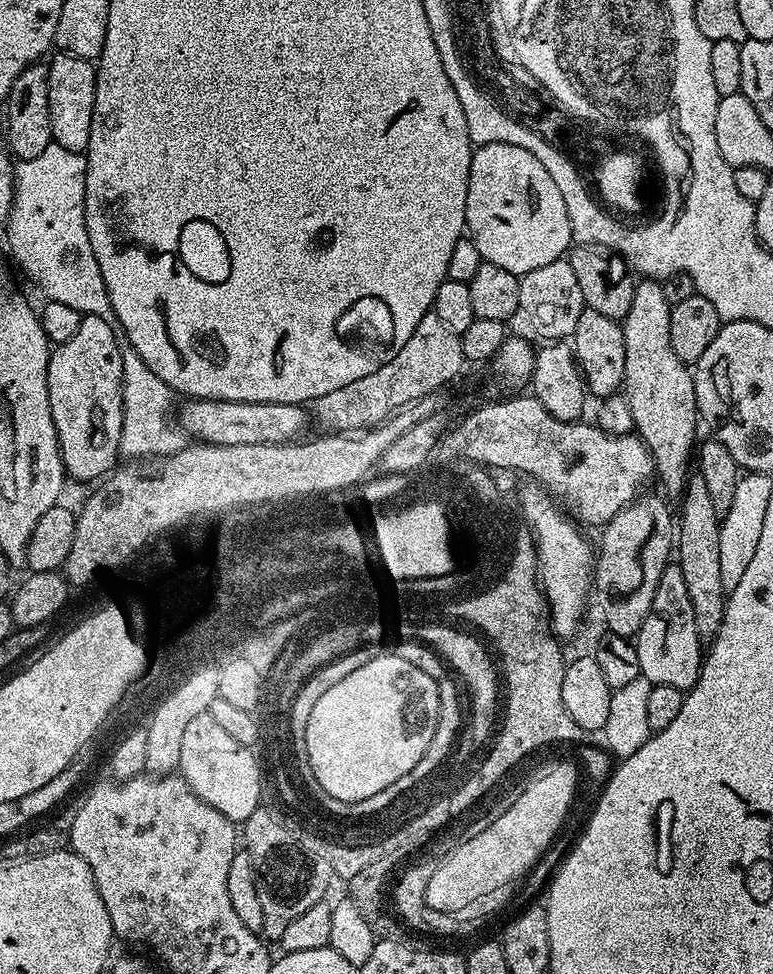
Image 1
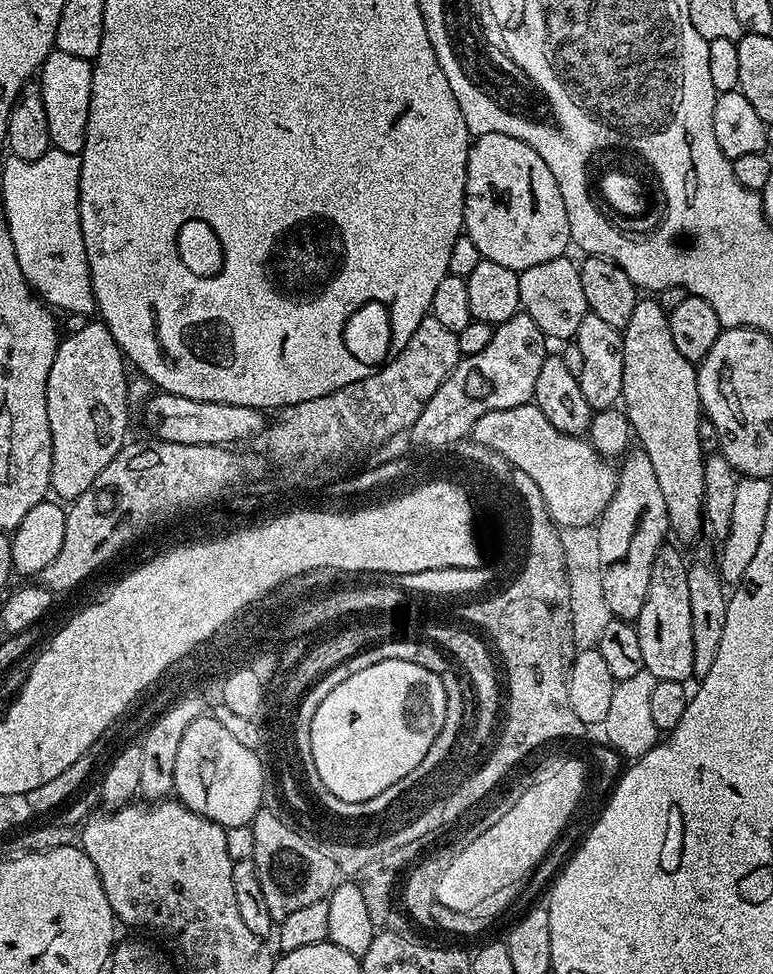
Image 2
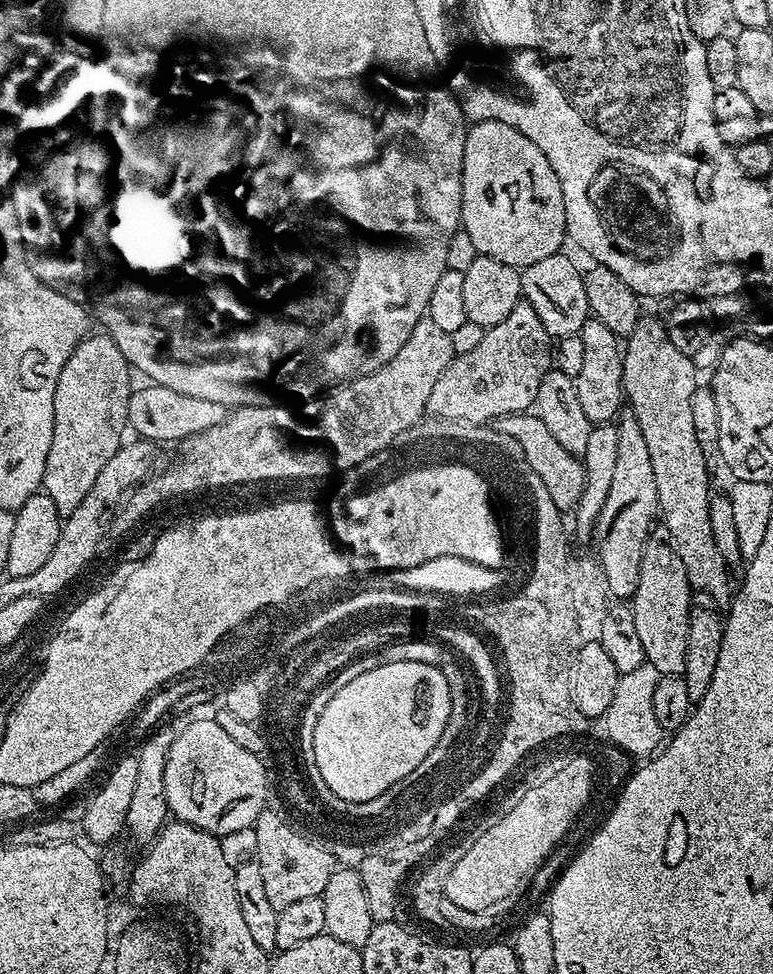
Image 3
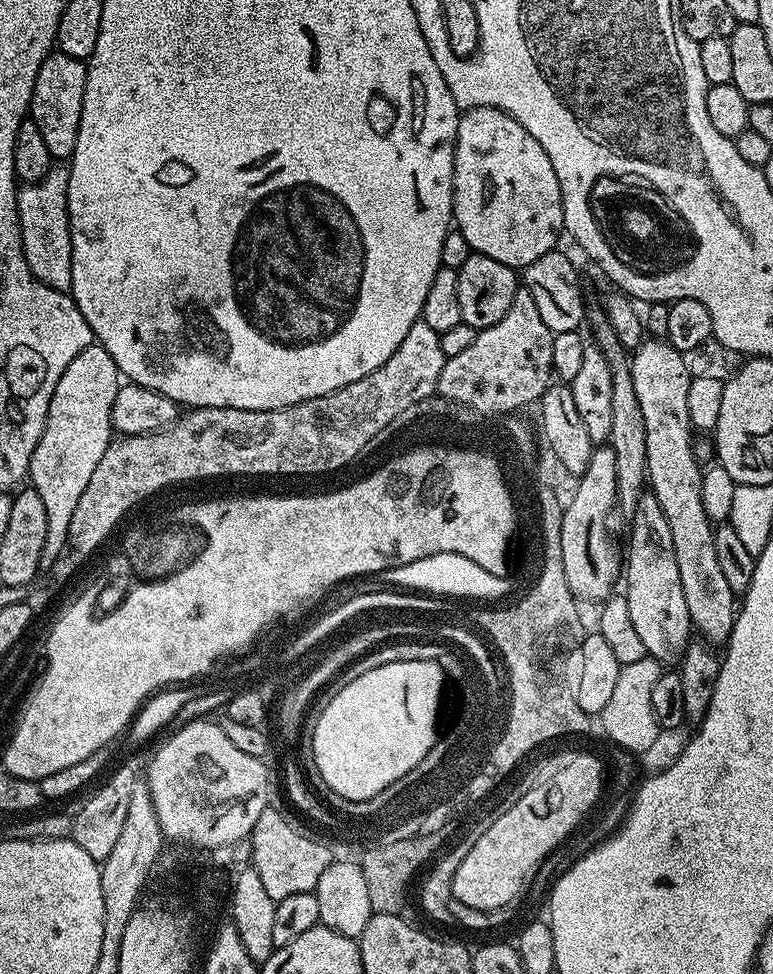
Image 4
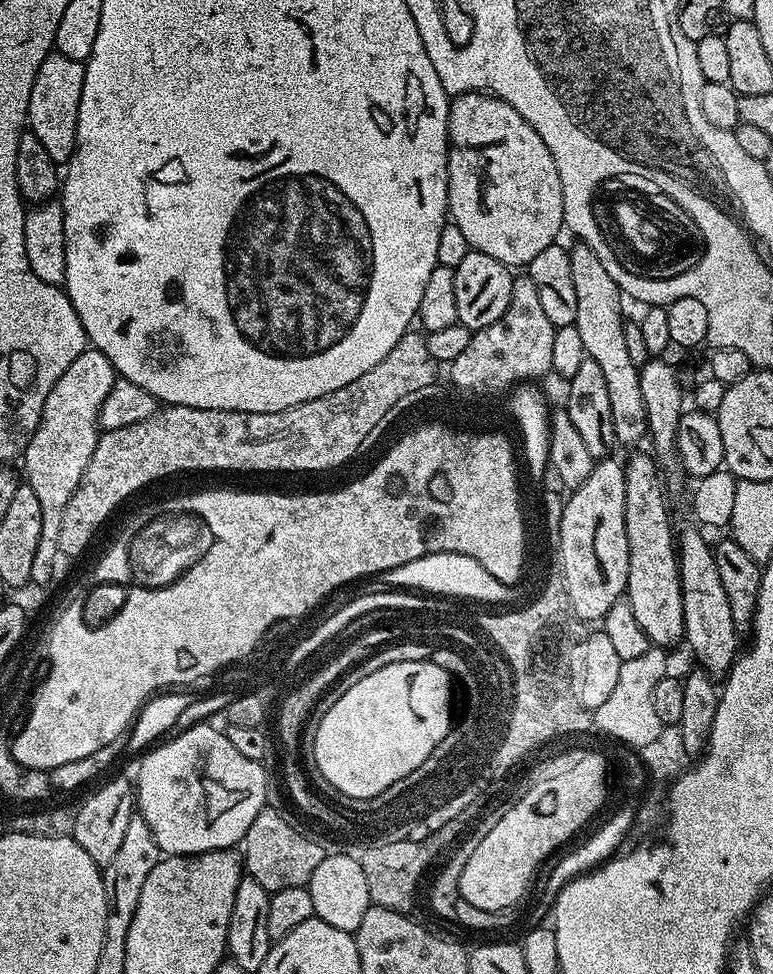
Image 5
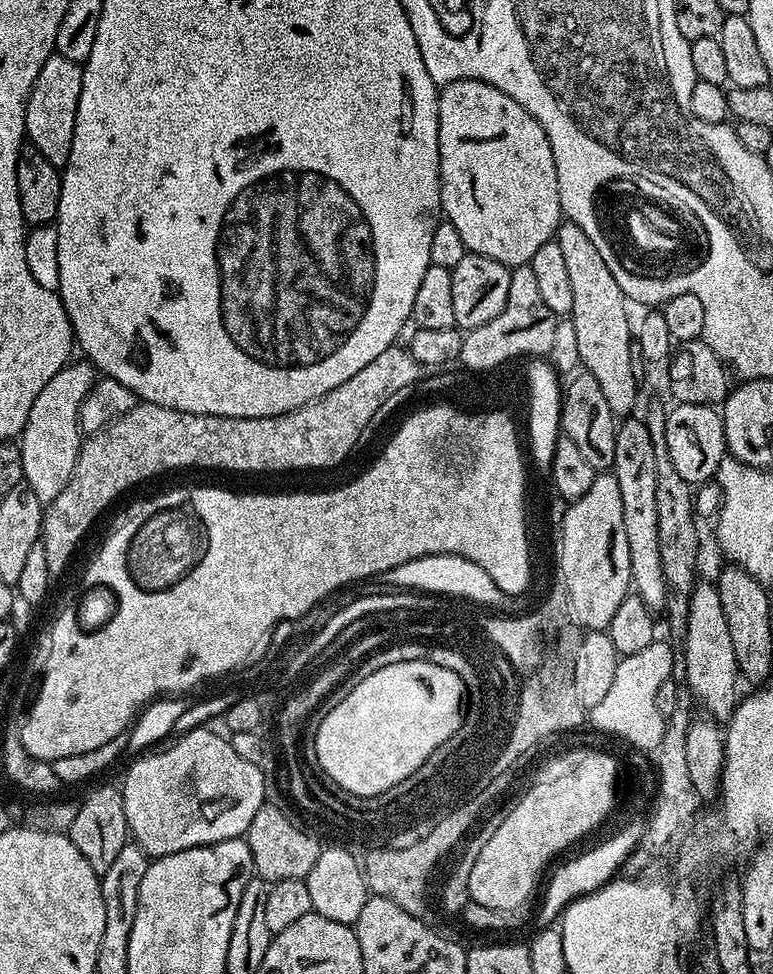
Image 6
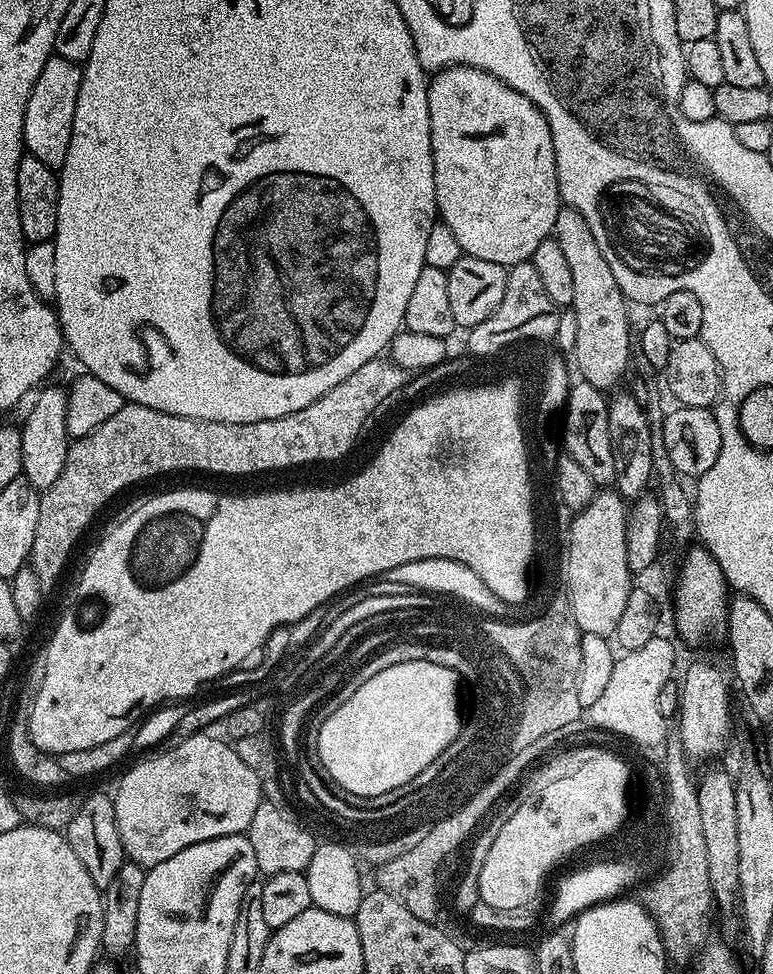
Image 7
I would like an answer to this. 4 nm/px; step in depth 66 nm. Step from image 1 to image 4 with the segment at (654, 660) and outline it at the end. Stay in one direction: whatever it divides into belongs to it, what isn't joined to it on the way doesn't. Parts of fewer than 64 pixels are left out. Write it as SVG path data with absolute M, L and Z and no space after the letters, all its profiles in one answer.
M641 496L630 516L632 529L628 532L628 552L626 548L626 595L630 619L648 655L660 661L661 665L672 666L684 657L684 651L694 636L686 594L682 594L682 578L678 575L678 558L674 558L674 538L670 538L670 525L666 522L666 514L662 514L662 506L658 506L656 496Z

